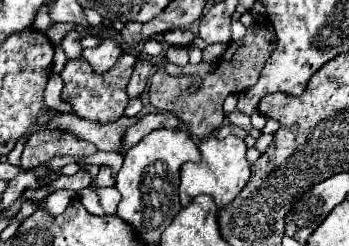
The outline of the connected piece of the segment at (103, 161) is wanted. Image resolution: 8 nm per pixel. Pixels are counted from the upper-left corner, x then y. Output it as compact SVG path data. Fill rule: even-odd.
M97 151L93 155L83 158L89 165L107 165L113 171L115 177L123 164L123 155L115 152Z

